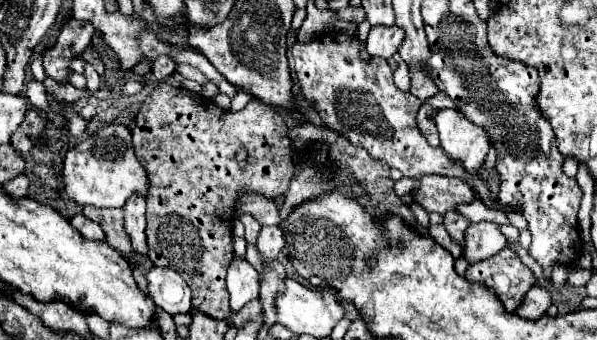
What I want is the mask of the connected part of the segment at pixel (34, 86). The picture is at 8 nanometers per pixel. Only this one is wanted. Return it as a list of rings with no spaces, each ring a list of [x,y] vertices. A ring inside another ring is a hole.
[[[35,80],[29,82],[26,88],[26,96],[30,100],[32,106],[43,111],[47,111],[49,108],[46,90],[42,82]]]

